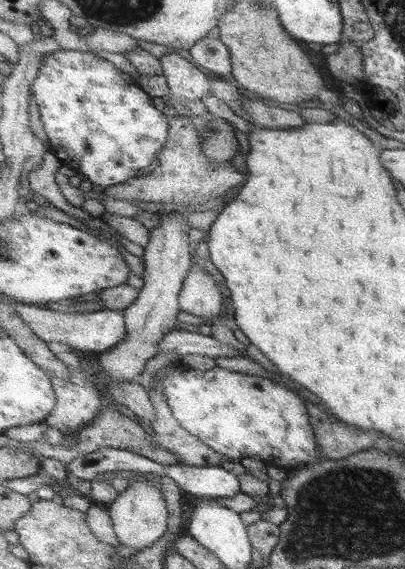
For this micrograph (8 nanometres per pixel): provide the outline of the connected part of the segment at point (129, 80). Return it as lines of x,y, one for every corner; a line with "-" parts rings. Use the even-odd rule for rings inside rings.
62,48
58,52
48,55
39,66
39,69
40,74
37,81
34,83
33,94
40,106
42,120
45,130
49,135
52,148
54,148
54,152
67,166
75,169
78,173
86,175
93,184
108,188
108,186
122,184
122,182
134,178
140,170
152,166
152,164
158,160
161,151
166,146
171,136
171,115
164,114
164,110
161,105
159,105
158,100
150,96
148,92
145,92
142,87
140,87
140,83
138,83
131,74
117,68
112,62
94,54
94,52
88,53
84,52
84,50
64,50

